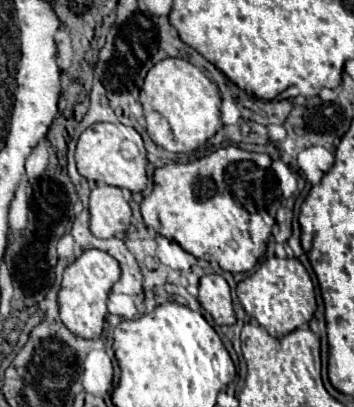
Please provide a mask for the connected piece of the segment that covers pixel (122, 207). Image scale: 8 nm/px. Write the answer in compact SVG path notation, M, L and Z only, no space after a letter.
M96 186L90 192L90 232L96 238L112 238L130 226L132 210L116 186Z

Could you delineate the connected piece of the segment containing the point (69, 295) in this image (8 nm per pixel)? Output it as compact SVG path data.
M94 248L84 250L82 256L76 258L72 264L68 264L62 274L62 286L58 292L62 324L80 338L86 338L86 340L100 338L104 328L108 292L118 278L120 278L120 264L116 264L112 256Z

